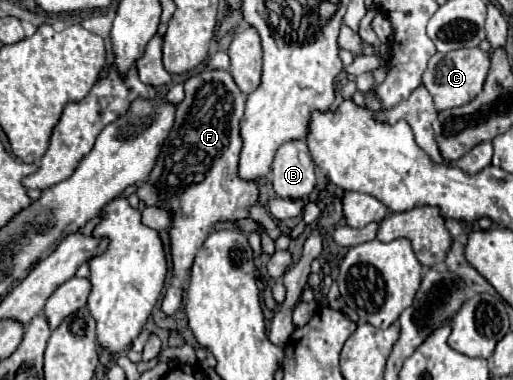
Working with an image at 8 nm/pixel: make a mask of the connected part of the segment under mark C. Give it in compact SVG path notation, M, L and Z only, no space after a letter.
M460 48L448 54L436 52L428 62L428 70L422 76L422 82L426 90L432 94L436 110L448 110L476 98L482 92L488 70L490 70L490 54L482 52L480 48Z

